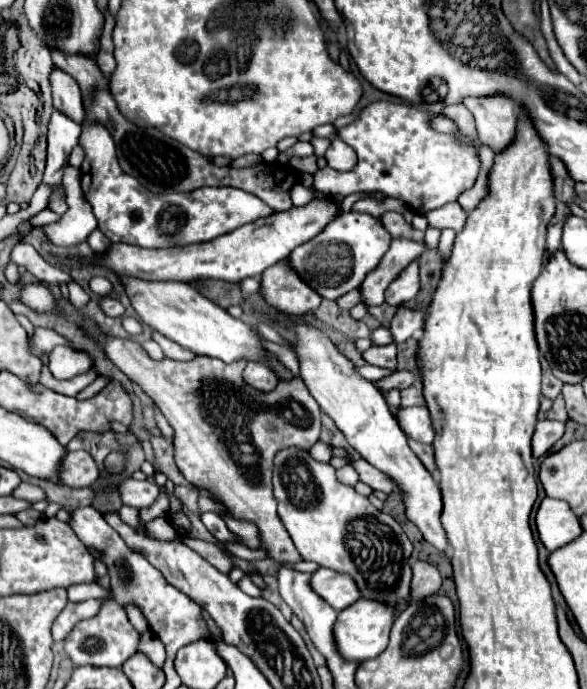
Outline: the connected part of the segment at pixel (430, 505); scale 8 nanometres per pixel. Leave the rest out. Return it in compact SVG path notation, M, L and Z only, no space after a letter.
M307 324L291 326L291 332L295 334L293 350L297 352L301 362L301 378L307 384L311 396L335 422L337 430L347 438L349 446L399 486L405 504L405 516L419 528L423 538L439 552L449 554L449 542L439 522L441 494L437 480L427 472L427 468L409 448L407 438L401 432L395 416L389 412L383 394L377 392L377 388L369 380L353 372L353 364L331 344L325 332Z

